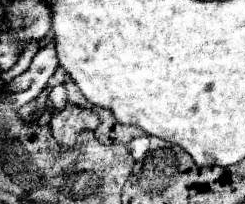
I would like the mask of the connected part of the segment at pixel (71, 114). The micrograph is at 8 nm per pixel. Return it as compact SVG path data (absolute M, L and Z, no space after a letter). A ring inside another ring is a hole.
M70 103L66 109L62 109L60 113L52 115L50 127L52 127L52 133L54 133L58 143L74 145L78 131L96 129L98 123L100 123L98 117L90 109L76 107L76 105Z

